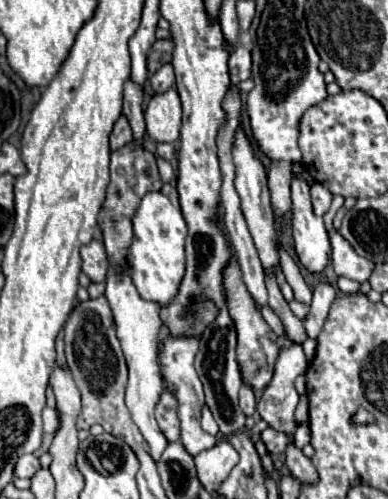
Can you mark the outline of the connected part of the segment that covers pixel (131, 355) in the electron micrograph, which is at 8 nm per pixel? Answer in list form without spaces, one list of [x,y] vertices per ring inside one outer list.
[[[113,268],[107,272],[107,300],[113,310],[113,318],[117,324],[117,336],[121,340],[127,366],[129,366],[129,382],[127,382],[127,394],[125,402],[127,408],[133,416],[133,422],[139,426],[143,438],[149,444],[149,454],[157,462],[167,448],[167,438],[163,438],[163,432],[159,430],[159,424],[155,422],[155,404],[161,394],[161,372],[159,372],[159,362],[157,362],[157,340],[161,334],[161,318],[159,318],[159,304],[155,302],[145,302],[139,292],[135,290],[131,276],[129,274],[119,274]]]

